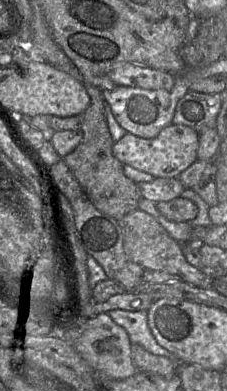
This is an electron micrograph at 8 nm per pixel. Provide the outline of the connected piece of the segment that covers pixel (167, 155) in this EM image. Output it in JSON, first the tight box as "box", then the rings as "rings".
{"box":[113,122,199,178],"rings":[[[173,122],[162,128],[154,138],[142,138],[127,132],[121,139],[114,142],[113,155],[121,163],[151,174],[154,178],[178,177],[184,170],[197,160],[199,133],[193,128]]]}

